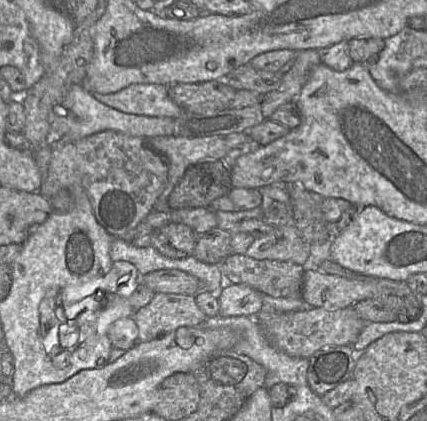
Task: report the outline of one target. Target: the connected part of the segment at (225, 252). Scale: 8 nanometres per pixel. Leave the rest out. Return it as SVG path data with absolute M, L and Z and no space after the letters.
M219 227L198 235L193 256L209 263L221 263L231 254L231 239L233 233Z

